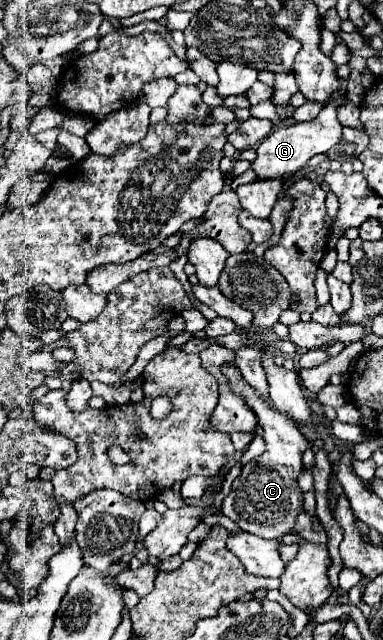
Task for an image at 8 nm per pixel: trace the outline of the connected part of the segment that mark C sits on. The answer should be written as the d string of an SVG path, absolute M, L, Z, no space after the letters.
M232 366L222 368L226 378L230 378L232 390L236 394L242 394L246 402L250 402L250 408L258 416L258 426L262 428L264 442L266 442L266 452L248 462L240 476L232 482L232 492L224 498L222 512L232 518L242 530L248 530L256 536L262 536L266 540L278 540L282 538L288 530L294 528L298 514L304 512L304 494L298 488L298 474L302 472L302 452L307 449L316 453L320 448L312 446L309 440L302 436L298 426L286 418L284 414L278 414L278 410L270 408L258 394L252 390L242 374L234 370Z

